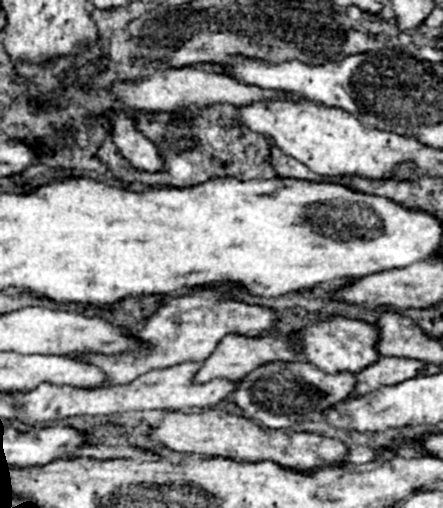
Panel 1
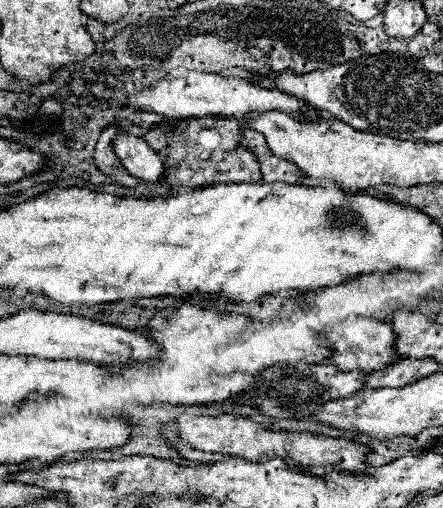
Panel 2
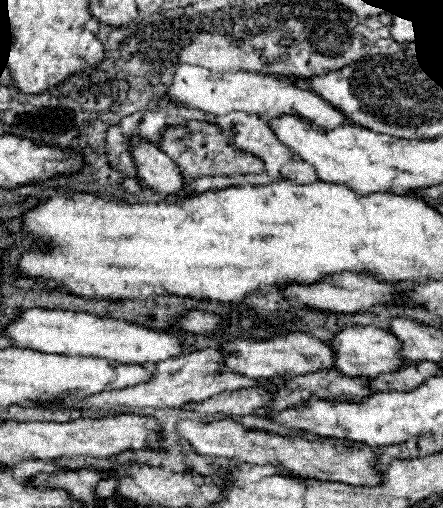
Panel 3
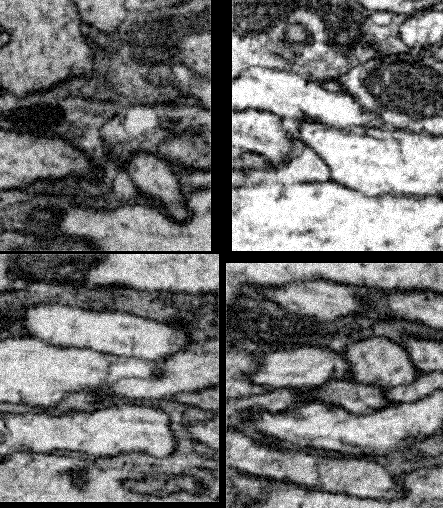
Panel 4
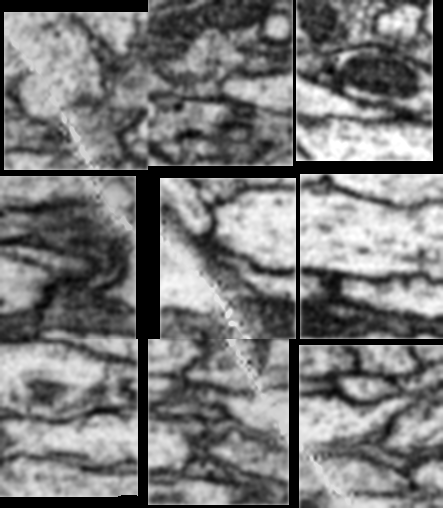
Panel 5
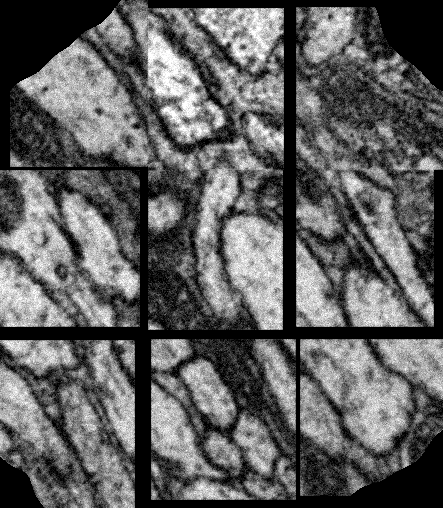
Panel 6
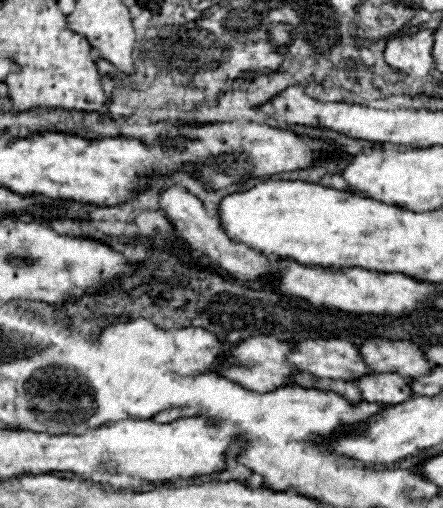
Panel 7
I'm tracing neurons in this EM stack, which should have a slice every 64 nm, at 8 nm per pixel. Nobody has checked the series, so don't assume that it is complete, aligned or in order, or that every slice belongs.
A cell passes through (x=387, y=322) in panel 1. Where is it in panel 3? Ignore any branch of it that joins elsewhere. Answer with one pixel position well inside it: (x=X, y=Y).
(x=420, y=343)

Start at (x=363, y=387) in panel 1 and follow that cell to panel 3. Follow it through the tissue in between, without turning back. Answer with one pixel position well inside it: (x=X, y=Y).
(x=412, y=376)

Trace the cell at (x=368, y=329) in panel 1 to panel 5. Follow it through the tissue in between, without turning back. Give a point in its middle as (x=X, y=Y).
(x=378, y=354)

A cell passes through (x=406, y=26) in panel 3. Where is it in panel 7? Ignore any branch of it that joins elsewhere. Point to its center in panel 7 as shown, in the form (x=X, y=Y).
(x=413, y=55)

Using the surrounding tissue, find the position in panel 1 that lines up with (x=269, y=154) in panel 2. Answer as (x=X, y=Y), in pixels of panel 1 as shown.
(x=277, y=151)

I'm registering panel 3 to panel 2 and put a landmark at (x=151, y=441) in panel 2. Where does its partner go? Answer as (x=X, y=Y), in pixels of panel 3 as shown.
(x=143, y=444)

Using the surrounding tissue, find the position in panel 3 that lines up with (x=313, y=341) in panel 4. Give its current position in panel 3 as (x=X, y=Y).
(x=309, y=332)

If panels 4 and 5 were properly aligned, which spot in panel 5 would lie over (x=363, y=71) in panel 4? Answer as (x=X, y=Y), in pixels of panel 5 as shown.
(x=338, y=58)

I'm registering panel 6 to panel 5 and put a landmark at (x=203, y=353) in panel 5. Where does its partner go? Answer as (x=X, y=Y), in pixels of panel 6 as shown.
(x=130, y=291)

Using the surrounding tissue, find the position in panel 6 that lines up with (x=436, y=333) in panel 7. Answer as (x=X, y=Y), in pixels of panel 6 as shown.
(x=306, y=462)

